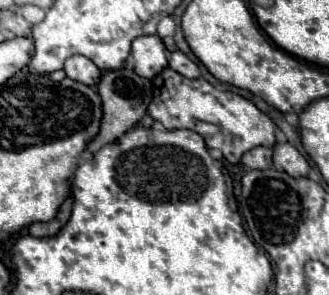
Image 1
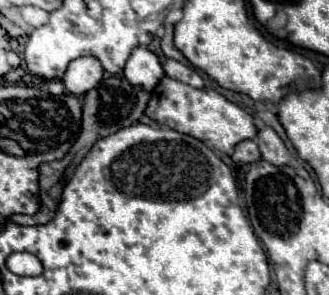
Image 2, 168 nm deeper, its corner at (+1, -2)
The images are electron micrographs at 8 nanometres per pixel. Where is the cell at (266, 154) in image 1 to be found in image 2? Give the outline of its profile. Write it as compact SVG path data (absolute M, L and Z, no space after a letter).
M247 139L247 141L239 141L235 145L235 151L233 151L231 159L235 163L253 163L253 161L261 159L261 153L257 151L257 143L253 139Z

